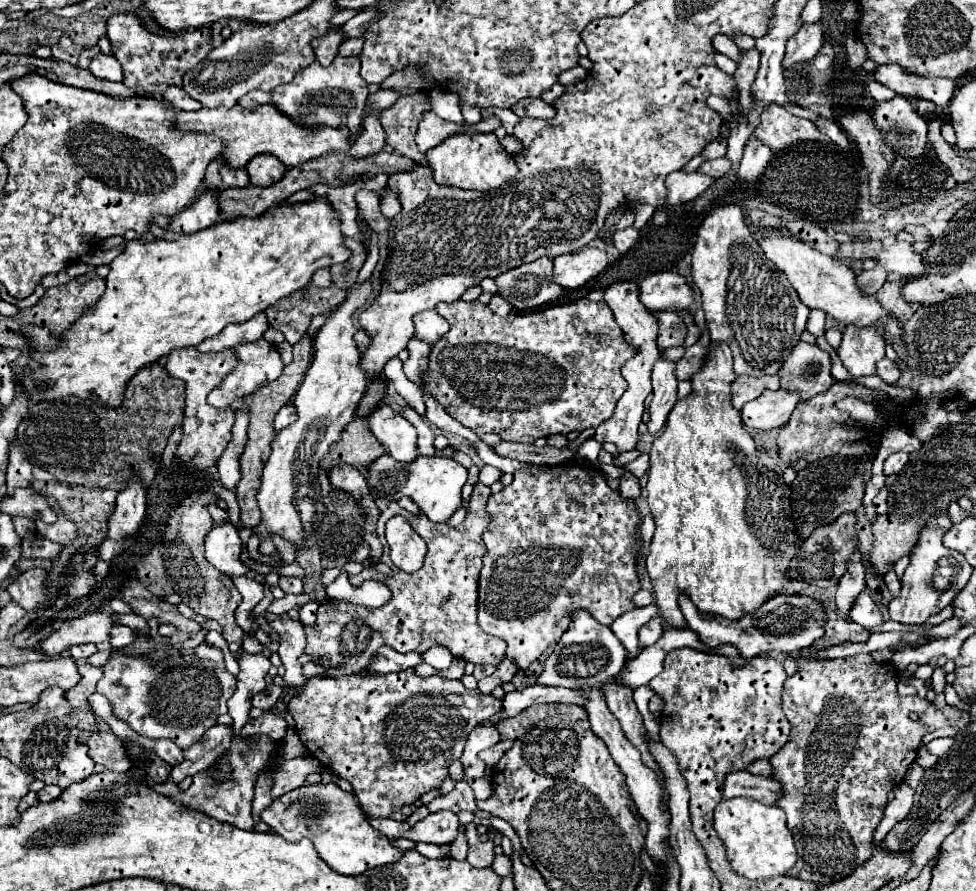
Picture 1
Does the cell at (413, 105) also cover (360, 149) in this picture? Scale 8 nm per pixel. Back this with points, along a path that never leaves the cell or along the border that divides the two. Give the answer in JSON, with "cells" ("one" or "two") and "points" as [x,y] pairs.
{"cells":"two","points":[[376,113],[378,116],[378,120],[381,122],[381,125],[383,126],[386,135],[386,143]]}

